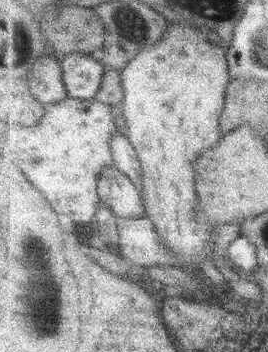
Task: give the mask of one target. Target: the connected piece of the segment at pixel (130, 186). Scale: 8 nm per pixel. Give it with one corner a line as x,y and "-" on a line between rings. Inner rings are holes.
116,165
104,173
100,181
100,195
119,219
140,219
146,216
144,195
130,176

